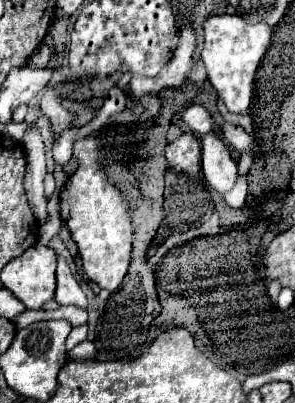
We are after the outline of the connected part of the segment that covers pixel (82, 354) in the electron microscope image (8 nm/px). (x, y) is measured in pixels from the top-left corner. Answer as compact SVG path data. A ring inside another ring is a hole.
M84 340L82 344L78 344L76 348L72 348L72 350L68 352L68 358L70 358L70 360L88 360L88 358L94 358L94 356L96 356L96 348L94 348L94 344L88 342L88 340Z

